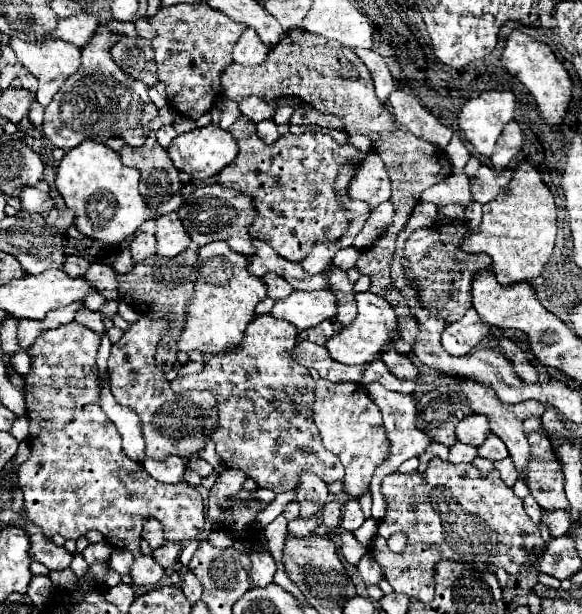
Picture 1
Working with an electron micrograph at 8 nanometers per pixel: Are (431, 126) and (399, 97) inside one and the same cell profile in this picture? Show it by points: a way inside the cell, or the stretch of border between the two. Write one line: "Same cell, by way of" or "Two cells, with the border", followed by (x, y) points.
Same cell, by way of (417, 110)

